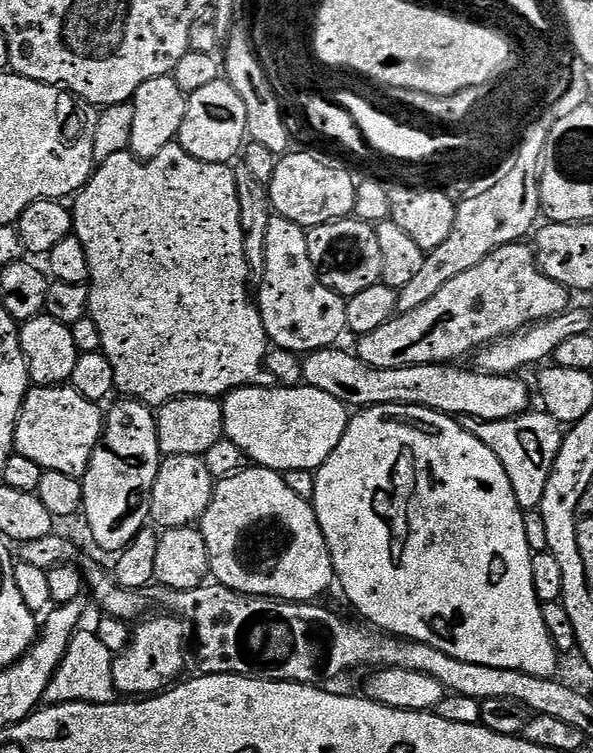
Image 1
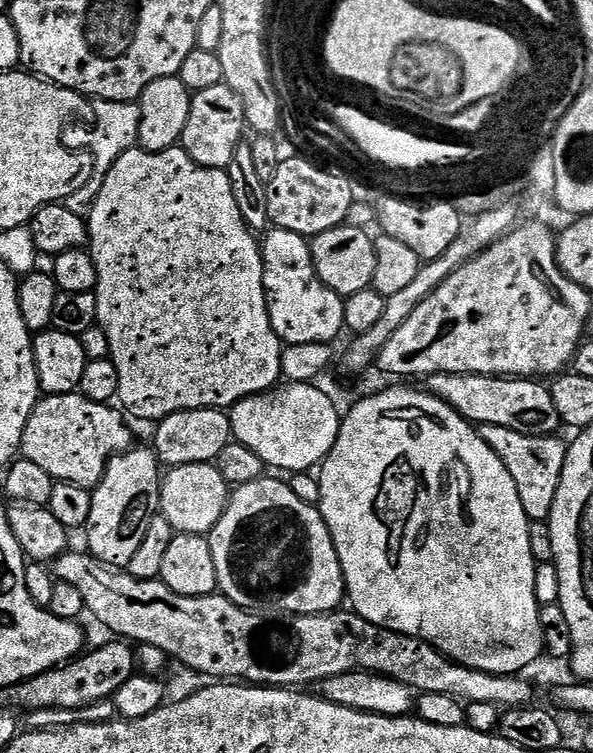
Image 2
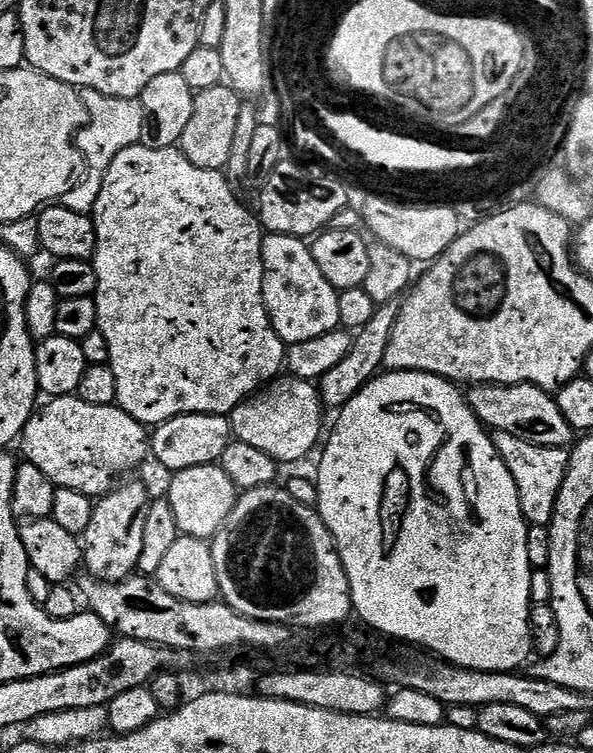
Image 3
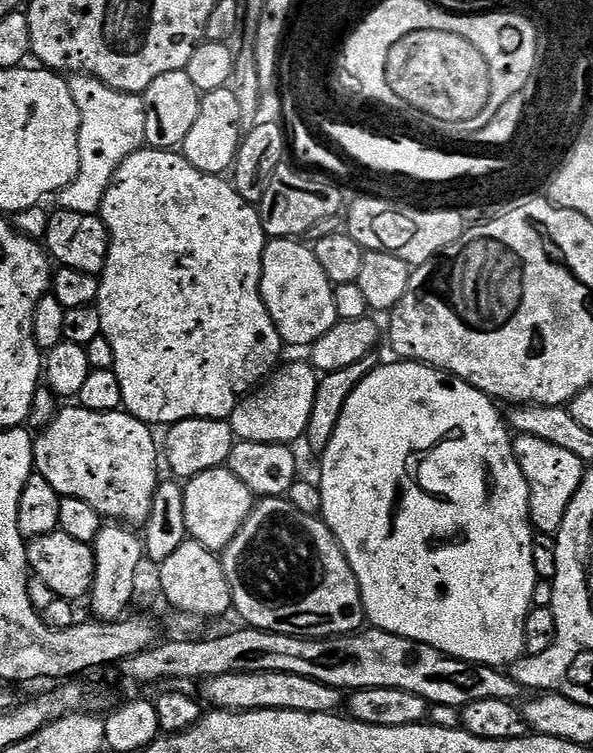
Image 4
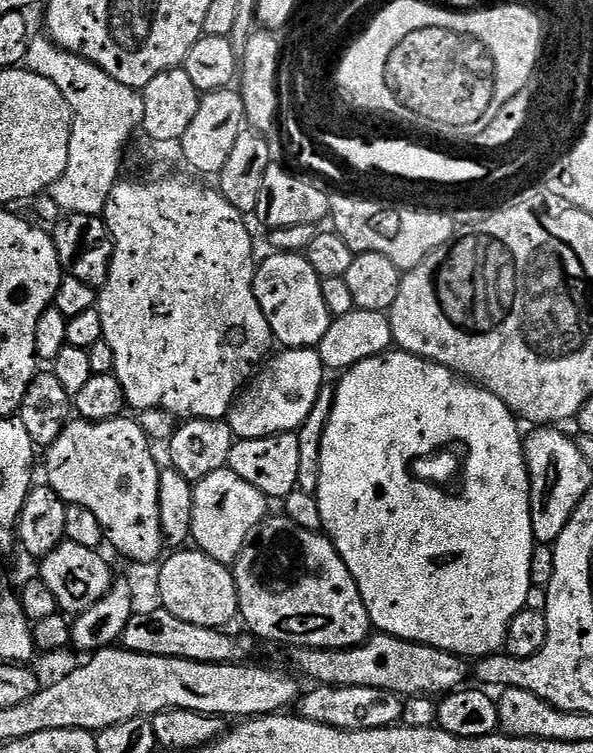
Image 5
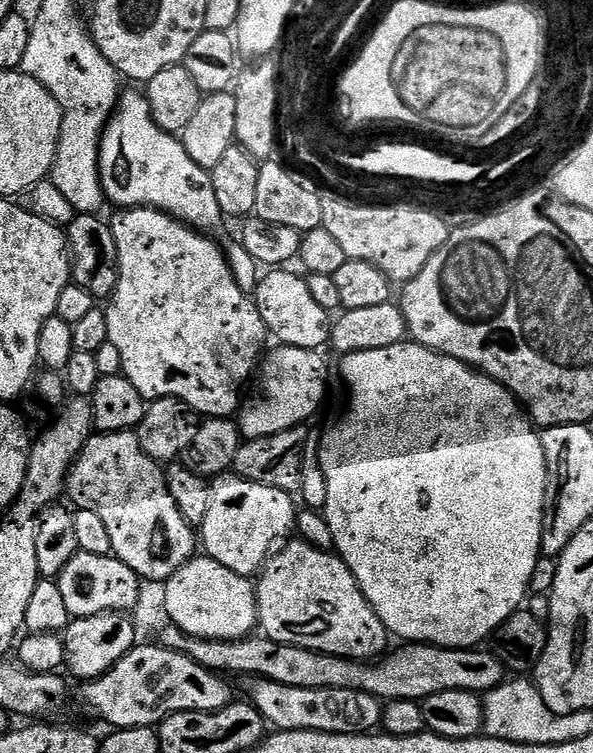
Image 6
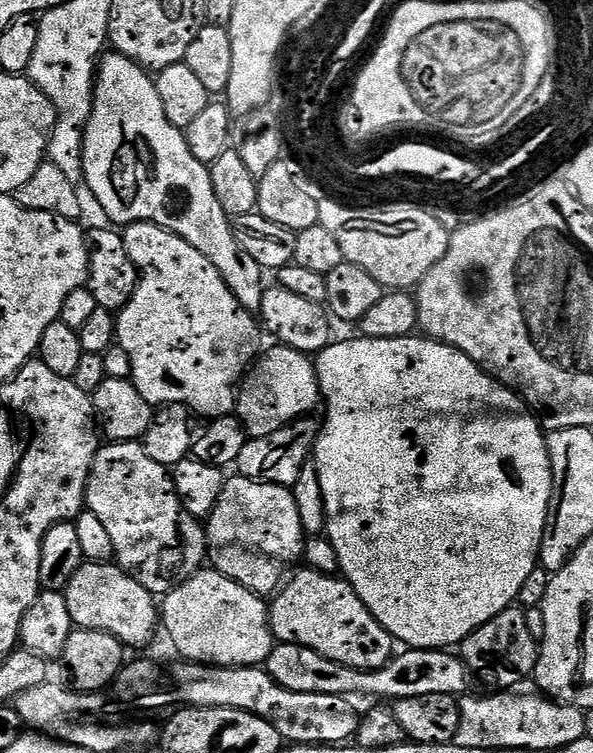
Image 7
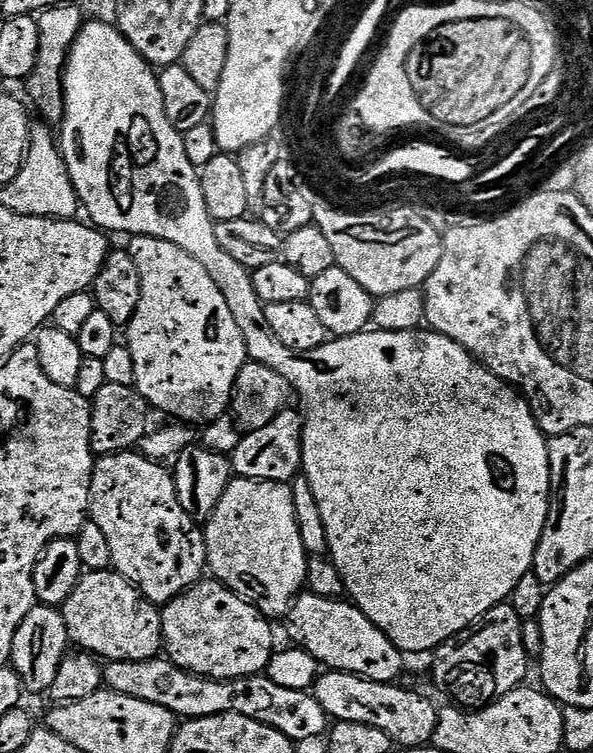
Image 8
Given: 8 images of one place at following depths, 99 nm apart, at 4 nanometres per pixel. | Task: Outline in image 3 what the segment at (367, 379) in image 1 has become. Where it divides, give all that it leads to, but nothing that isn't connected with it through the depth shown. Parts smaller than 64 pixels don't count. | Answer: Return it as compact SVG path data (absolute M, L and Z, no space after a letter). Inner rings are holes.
M482 384L471 391L466 396L468 404L480 423L493 433L514 434L519 440L551 448L567 449L573 443L574 429L560 413L553 393L533 384Z

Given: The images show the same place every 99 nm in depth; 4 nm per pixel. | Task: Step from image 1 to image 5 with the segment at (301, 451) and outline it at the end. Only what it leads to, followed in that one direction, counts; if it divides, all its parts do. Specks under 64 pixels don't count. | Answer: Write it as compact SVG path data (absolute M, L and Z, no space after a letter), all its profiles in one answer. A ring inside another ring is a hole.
M285 348L277 351L257 371L254 379L241 391L236 403L232 405L232 411L226 419L232 428L233 437L236 440L253 440L270 438L283 432L296 432L306 422L310 410L314 410L321 390L326 387L324 375L326 369L316 348Z

